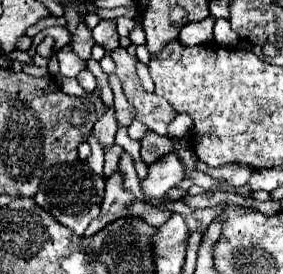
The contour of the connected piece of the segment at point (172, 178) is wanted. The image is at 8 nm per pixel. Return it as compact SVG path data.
M175 152L165 154L161 160L149 166L149 176L141 182L145 196L163 198L169 188L177 186L185 178L185 166Z

